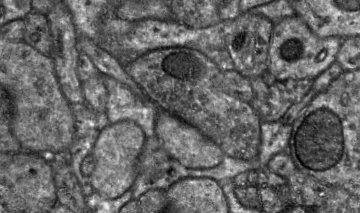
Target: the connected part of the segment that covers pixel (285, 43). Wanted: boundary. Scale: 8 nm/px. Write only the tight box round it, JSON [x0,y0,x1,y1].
[267,16,343,80]

